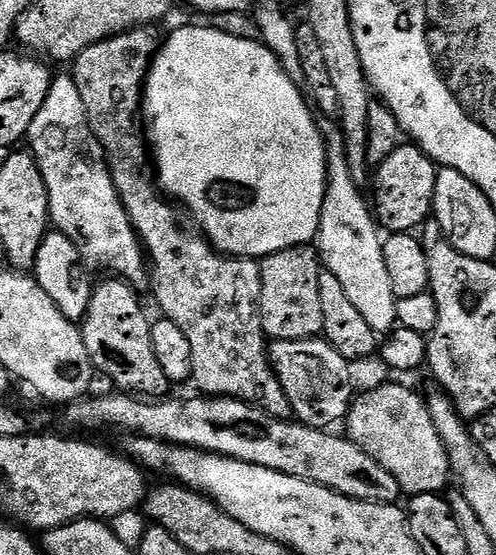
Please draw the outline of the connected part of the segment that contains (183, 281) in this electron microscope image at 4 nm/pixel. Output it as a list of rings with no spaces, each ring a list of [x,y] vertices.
[[[153,28],[129,30],[87,48],[72,63],[71,77],[83,96],[83,104],[89,110],[89,122],[95,136],[105,145],[105,153],[109,155],[109,171],[113,173],[121,202],[147,251],[153,292],[161,305],[160,313],[179,324],[191,343],[192,385],[197,385],[202,395],[240,398],[243,402],[256,403],[272,418],[289,418],[291,411],[287,392],[283,392],[283,384],[279,384],[277,373],[269,363],[270,343],[266,339],[261,319],[260,261],[230,258],[214,250],[196,218],[170,201],[155,181],[151,158],[147,153],[147,126],[143,121],[143,91],[149,77],[149,67],[159,49],[159,38],[157,42],[155,31]]]

